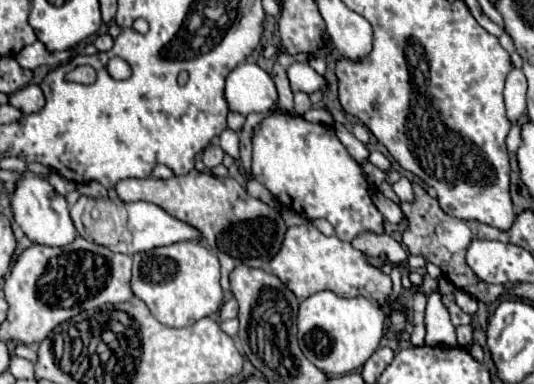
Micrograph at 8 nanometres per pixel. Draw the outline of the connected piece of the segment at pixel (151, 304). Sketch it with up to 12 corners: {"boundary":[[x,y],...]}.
{"boundary":[[200,242],[132,260],[132,292],[162,324],[222,308],[220,262]]}

